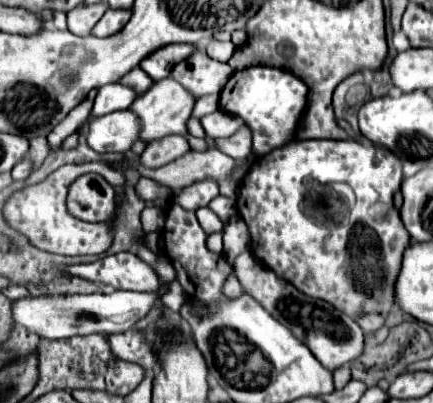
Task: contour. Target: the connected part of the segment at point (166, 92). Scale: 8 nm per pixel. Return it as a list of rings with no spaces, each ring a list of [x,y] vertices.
[[[173,78],[155,82],[149,92],[145,92],[143,96],[137,96],[137,100],[129,106],[129,110],[131,110],[133,114],[137,114],[139,124],[141,124],[141,128],[139,128],[139,140],[143,140],[145,144],[149,144],[149,142],[155,142],[155,140],[165,138],[165,136],[179,134],[179,136],[187,138],[191,150],[199,150],[199,152],[207,150],[205,140],[195,138],[195,136],[189,136],[189,132],[187,132],[187,120],[189,120],[189,116],[191,116],[193,104],[195,104],[193,96],[189,96],[189,92],[185,92],[185,90],[181,88],[181,84],[177,84]]]

